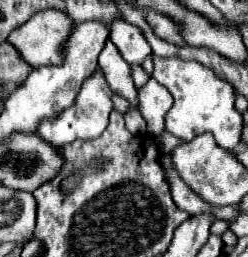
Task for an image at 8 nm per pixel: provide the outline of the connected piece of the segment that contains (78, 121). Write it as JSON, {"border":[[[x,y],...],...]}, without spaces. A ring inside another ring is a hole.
{"border":[[[93,74],[89,76],[83,86],[81,92],[75,100],[75,106],[67,108],[63,114],[59,114],[55,120],[43,120],[39,124],[39,136],[43,140],[47,140],[53,146],[65,146],[73,140],[95,140],[97,136],[101,136],[101,132],[107,128],[109,122],[109,112],[113,110],[113,102],[111,102],[111,88],[105,82],[103,74]]]}

